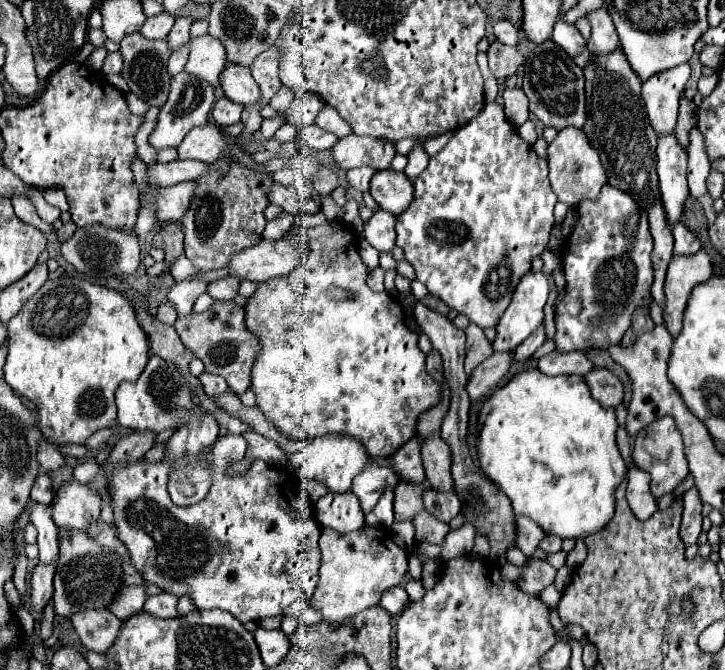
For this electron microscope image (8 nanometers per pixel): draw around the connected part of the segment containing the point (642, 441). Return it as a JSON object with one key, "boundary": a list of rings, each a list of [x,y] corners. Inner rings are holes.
{"boundary":[[[662,417],[654,421],[652,427],[648,427],[644,433],[636,437],[632,459],[640,471],[650,475],[650,491],[656,499],[676,491],[676,487],[680,487],[680,483],[684,483],[684,479],[688,477],[688,461],[684,455],[682,435],[676,429],[676,423],[672,417]]]}

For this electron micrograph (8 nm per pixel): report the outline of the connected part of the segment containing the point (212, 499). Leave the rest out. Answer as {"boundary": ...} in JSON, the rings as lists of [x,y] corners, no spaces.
{"boundary":[[[224,435],[224,437],[218,437],[216,441],[216,447],[212,447],[210,451],[210,459],[212,459],[212,467],[214,467],[214,483],[210,487],[210,493],[208,493],[208,499],[192,505],[192,507],[178,507],[170,501],[168,497],[168,491],[166,491],[166,481],[168,481],[168,469],[170,469],[170,463],[168,461],[160,461],[156,465],[152,463],[146,463],[146,461],[138,461],[138,463],[130,463],[130,465],[116,465],[110,473],[110,481],[112,481],[112,505],[114,505],[114,517],[116,517],[116,531],[120,533],[120,539],[124,541],[124,545],[128,547],[130,551],[130,557],[132,557],[132,565],[142,573],[144,581],[146,583],[154,583],[158,585],[160,589],[164,589],[166,593],[172,593],[172,595],[188,595],[198,609],[222,609],[222,611],[228,611],[232,613],[238,621],[242,623],[248,623],[248,621],[262,621],[266,617],[276,617],[276,615],[282,615],[286,607],[290,607],[292,603],[296,603],[298,599],[310,599],[316,585],[318,585],[318,569],[320,569],[320,549],[318,549],[318,537],[320,537],[320,527],[316,531],[316,521],[312,517],[312,505],[306,503],[308,497],[302,493],[302,487],[288,487],[288,485],[294,485],[292,481],[296,481],[296,485],[302,485],[300,477],[294,477],[294,475],[288,475],[288,471],[284,473],[282,469],[274,469],[270,465],[266,465],[264,461],[254,461],[250,465],[250,469],[246,473],[240,473],[240,475],[230,475],[228,473],[228,467],[232,463],[238,463],[244,459],[244,453],[246,453],[246,441],[244,437],[240,435]]]}

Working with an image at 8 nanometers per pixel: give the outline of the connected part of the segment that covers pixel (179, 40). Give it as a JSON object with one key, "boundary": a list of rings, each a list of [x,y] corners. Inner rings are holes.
{"boundary":[[[178,17],[172,31],[168,33],[168,45],[172,51],[178,51],[182,45],[190,41],[190,19],[188,17]]]}

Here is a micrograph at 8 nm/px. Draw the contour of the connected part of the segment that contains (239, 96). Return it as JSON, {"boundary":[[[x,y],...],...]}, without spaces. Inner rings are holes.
{"boundary":[[[228,63],[226,69],[220,73],[220,85],[224,95],[240,105],[252,105],[260,101],[260,89],[250,75],[248,67]]]}

